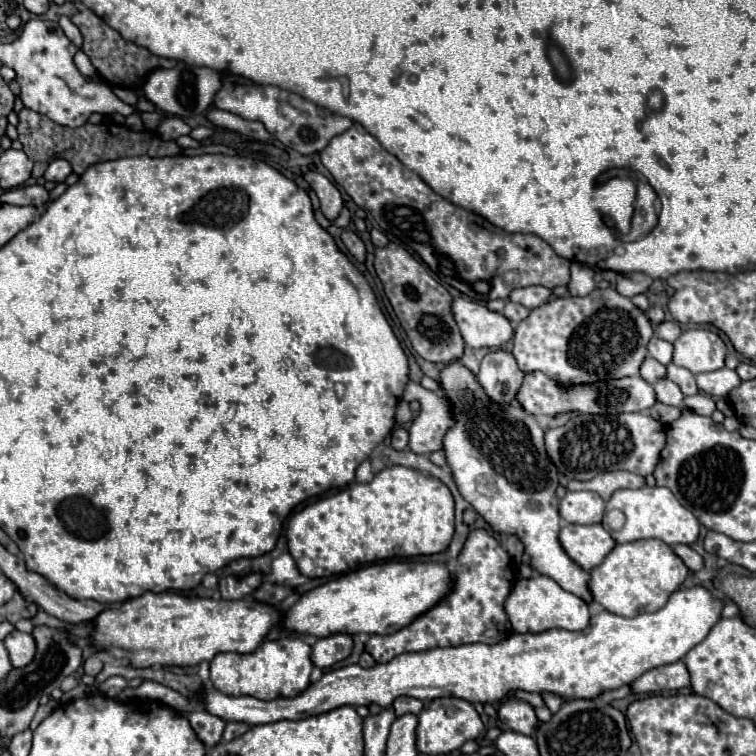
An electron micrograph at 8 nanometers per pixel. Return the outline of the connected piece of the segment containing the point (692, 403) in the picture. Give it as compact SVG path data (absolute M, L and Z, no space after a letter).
M697 393L693 397L687 397L683 403L685 403L687 409L691 409L699 415L711 415L715 411L715 401L705 393Z

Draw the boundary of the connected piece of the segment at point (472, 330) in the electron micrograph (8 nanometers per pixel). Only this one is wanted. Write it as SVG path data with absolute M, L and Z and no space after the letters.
M455 299L453 315L467 347L501 349L513 337L511 321L471 299Z

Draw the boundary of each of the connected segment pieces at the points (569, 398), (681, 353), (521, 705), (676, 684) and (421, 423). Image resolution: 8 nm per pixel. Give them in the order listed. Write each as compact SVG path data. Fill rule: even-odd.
M527 373L523 385L517 395L519 405L531 415L559 415L565 411L581 411L581 413L631 413L631 411L647 411L655 405L655 393L651 383L643 377L623 377L611 381L599 381L593 385L577 385L569 389L561 389L555 381L551 381L543 373Z
M689 329L673 343L673 363L689 369L693 375L717 371L725 365L727 345L709 329Z
M507 699L505 703L501 703L499 707L499 721L517 733L523 735L533 735L535 727L537 727L537 717L533 707L527 701L519 701L519 699Z
M683 661L655 667L631 683L635 693L663 693L663 691L681 689L687 685L689 685L689 671Z
M413 381L407 383L403 399L407 399L407 401L417 399L421 403L421 411L413 419L413 425L409 429L409 449L417 455L429 455L429 453L441 451L443 449L443 437L453 427L453 413L449 413L449 401L445 401L445 397L441 397L439 393L433 393L433 391L429 391L429 389L413 383Z

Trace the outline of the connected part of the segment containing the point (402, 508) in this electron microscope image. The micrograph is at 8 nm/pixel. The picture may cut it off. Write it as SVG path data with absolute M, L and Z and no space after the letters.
M393 465L379 471L371 483L353 483L291 515L287 547L301 575L315 579L347 573L357 565L441 553L453 531L451 491L427 473Z

